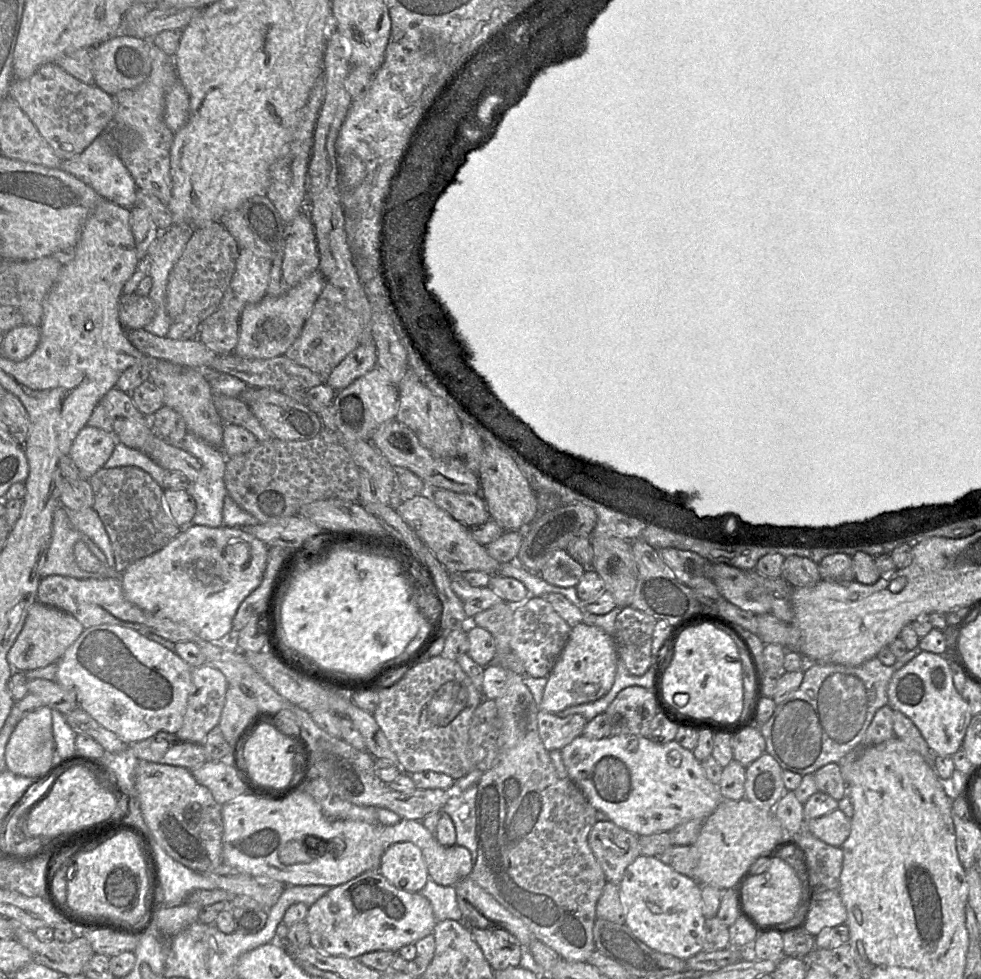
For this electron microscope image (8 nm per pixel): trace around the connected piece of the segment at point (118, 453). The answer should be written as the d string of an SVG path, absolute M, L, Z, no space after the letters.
M117 441L114 450L102 468L110 469L115 467L134 466L147 472L155 482L163 488L166 470L161 468L147 454L129 448Z

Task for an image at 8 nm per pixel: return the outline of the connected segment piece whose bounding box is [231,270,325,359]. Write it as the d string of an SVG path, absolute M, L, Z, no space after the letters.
M316 270L285 294L265 295L260 302L247 305L240 316L238 342L231 354L246 359L268 359L284 355L300 335L324 285L323 275Z

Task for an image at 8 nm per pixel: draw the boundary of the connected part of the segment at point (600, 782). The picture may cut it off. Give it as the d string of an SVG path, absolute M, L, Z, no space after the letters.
M581 735L560 751L568 777L581 789L590 804L604 812L609 821L637 836L669 832L692 819L706 819L722 800L718 786L706 777L702 763L693 750L682 747L675 740L657 744L645 736L590 739Z

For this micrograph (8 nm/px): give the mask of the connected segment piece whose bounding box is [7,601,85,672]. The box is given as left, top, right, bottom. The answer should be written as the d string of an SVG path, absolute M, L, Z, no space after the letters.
M36 601L28 610L24 626L7 654L7 661L12 668L22 672L56 663L84 629L71 614Z

